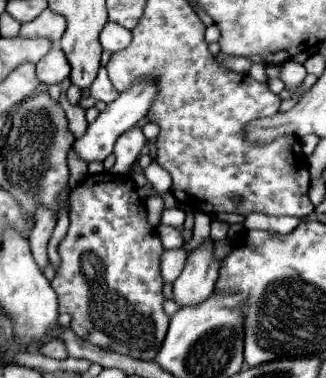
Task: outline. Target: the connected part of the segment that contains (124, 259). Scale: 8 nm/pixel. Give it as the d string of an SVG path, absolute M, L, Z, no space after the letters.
M112 173L88 175L80 181L68 197L70 229L60 241L58 253L62 257L60 269L52 281L52 289L58 295L60 313L70 313L70 329L84 341L106 349L130 355L134 359L152 361L160 351L166 337L170 317L164 313L164 281L160 275L160 259L164 247L156 233L156 227L148 223L144 201L136 193L136 185L128 177L116 177Z

